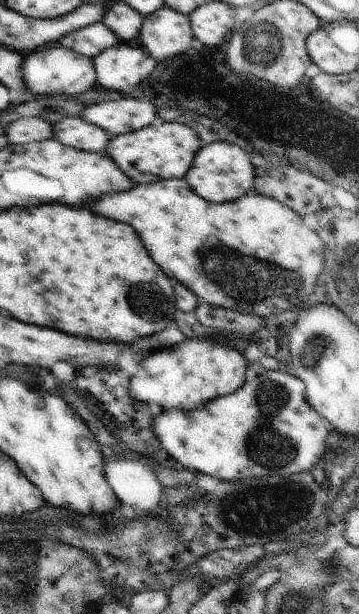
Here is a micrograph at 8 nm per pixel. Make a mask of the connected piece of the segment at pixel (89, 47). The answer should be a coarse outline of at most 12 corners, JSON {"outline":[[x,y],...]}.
{"outline":[[102,21],[56,45],[94,58],[119,42]]}

